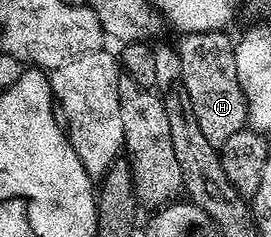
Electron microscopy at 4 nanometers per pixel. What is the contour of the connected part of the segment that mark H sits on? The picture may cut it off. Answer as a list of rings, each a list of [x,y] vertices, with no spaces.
[[[210,30],[208,34],[185,34],[178,40],[179,78],[181,86],[183,82],[184,92],[187,93],[185,101],[190,106],[193,116],[197,116],[197,124],[201,127],[205,140],[209,140],[209,144],[216,148],[221,147],[225,140],[229,140],[229,136],[234,136],[247,126],[247,101],[245,92],[241,92],[241,80],[237,80],[235,42],[223,30]]]

